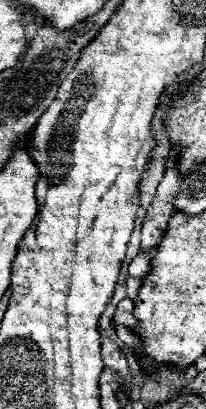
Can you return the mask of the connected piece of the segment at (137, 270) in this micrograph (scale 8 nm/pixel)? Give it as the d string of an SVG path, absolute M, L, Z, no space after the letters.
M140 251L140 253L132 259L132 263L130 263L130 267L128 267L128 273L130 273L132 277L142 277L142 279L144 279L144 275L150 275L150 271L152 271L152 259L154 259L154 253L150 253L150 251Z

